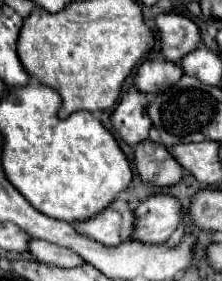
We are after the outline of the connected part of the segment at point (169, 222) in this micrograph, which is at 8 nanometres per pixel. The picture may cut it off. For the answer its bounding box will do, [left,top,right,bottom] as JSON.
[133,193,181,243]

